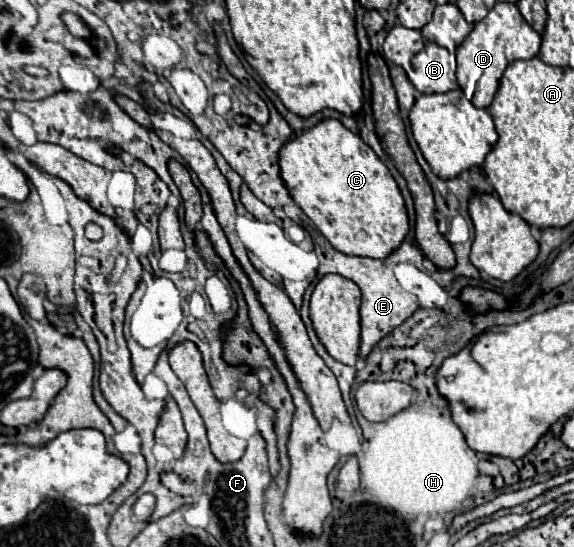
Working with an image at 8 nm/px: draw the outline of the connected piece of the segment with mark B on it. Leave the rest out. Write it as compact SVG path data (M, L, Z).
M425 42L425 48L413 56L407 76L421 94L459 90L456 78L456 50L449 52L435 42Z

